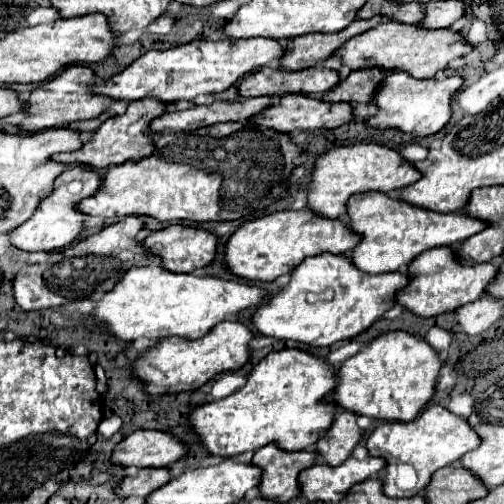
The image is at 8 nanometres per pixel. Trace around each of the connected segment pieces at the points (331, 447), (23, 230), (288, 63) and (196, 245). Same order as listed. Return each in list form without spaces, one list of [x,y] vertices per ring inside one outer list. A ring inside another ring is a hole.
[[[341,411],[335,415],[335,421],[327,435],[315,443],[319,455],[323,455],[327,465],[341,465],[351,457],[355,445],[363,439],[363,429],[357,425],[357,417],[353,411]]]
[[[91,167],[65,169],[63,175],[55,181],[53,195],[39,205],[31,219],[27,219],[23,225],[11,231],[11,243],[23,251],[55,251],[71,245],[85,229],[85,215],[81,211],[75,211],[75,203],[79,203],[79,199],[91,197],[91,193],[95,193],[101,187],[101,183],[103,173],[91,171]]]
[[[375,15],[371,19],[357,19],[355,23],[351,23],[351,27],[345,27],[335,35],[303,35],[299,39],[289,39],[287,53],[281,59],[281,67],[289,71],[313,67],[329,59],[343,43],[347,43],[355,35],[363,35],[365,31],[375,27],[379,21],[385,21],[385,17]]]
[[[169,225],[155,231],[143,245],[163,259],[163,267],[173,273],[191,273],[209,265],[217,255],[217,235],[187,225]]]

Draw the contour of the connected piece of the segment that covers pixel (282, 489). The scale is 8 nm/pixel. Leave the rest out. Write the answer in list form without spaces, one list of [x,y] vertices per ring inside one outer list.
[[[267,445],[255,451],[251,463],[263,469],[259,491],[267,499],[291,501],[301,495],[299,473],[311,467],[317,459],[317,451],[279,451],[275,445]]]

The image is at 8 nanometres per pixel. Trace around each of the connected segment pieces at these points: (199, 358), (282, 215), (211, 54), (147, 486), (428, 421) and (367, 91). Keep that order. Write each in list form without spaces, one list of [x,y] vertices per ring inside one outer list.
[[[223,321],[209,335],[199,337],[195,341],[175,337],[163,339],[157,347],[145,351],[133,363],[133,373],[147,381],[147,393],[151,395],[161,395],[165,391],[193,391],[221,373],[241,369],[251,359],[249,343],[253,337],[253,331],[241,321]]]
[[[311,209],[277,211],[241,225],[227,241],[225,259],[227,267],[239,277],[251,281],[275,281],[277,277],[293,271],[305,257],[313,257],[323,251],[353,251],[357,241],[359,235],[351,235],[351,231],[343,227],[341,219],[327,219]]]
[[[195,39],[187,45],[171,47],[167,51],[145,53],[123,73],[99,81],[97,91],[119,101],[135,101],[143,97],[155,97],[165,103],[187,101],[201,93],[225,91],[235,85],[241,75],[275,63],[279,55],[283,55],[283,43],[275,43],[273,39]]]
[[[155,467],[155,469],[139,469],[137,475],[127,475],[121,485],[117,487],[117,493],[121,497],[149,497],[153,491],[163,487],[171,479],[171,471],[167,467]]]
[[[441,405],[425,407],[413,421],[385,421],[367,439],[369,455],[387,459],[387,471],[381,477],[383,491],[389,497],[413,497],[425,493],[437,469],[459,461],[467,451],[479,447],[479,435],[471,431],[467,419]]]
[[[371,67],[371,69],[359,69],[351,71],[351,75],[341,81],[337,87],[327,91],[323,95],[325,101],[337,103],[337,101],[349,101],[349,103],[369,103],[375,97],[375,91],[379,89],[379,83],[389,75],[391,71]]]

